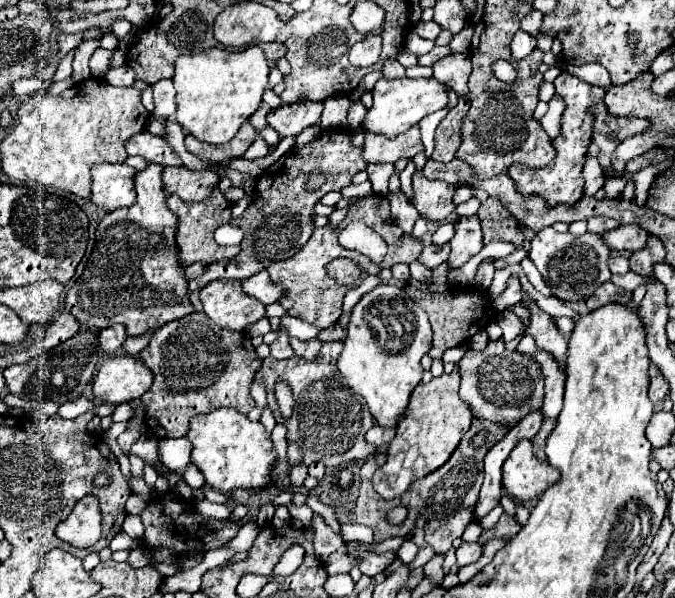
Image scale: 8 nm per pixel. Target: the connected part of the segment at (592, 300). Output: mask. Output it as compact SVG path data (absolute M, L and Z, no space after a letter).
M607 281L607 283L599 285L599 289L587 299L587 307L593 311L593 309L599 309L601 305L607 305L607 303L627 305L629 301L631 301L631 291L615 287L611 281Z

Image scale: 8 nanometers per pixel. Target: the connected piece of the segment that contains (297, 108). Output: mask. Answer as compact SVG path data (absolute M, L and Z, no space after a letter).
M309 101L307 105L283 105L267 115L267 125L271 125L283 139L301 133L309 125L315 125L319 121L321 111L323 111L321 101L317 103Z

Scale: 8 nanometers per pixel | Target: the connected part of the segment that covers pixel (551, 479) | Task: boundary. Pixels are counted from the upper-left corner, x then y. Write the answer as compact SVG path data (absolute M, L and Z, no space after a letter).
M523 439L503 463L503 487L515 501L539 499L551 485L559 481L559 471L547 461L541 463L533 455L531 441Z

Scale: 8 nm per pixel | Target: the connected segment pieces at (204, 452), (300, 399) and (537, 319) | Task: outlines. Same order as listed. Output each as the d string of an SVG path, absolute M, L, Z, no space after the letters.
M215 409L193 417L185 437L193 445L191 463L203 473L209 487L221 493L231 493L235 487L261 489L269 483L275 453L271 439L259 421L249 421L235 409Z
M323 343L319 355L315 361L305 361L299 357L277 361L273 357L263 359L263 367L255 373L257 381L261 381L267 389L267 403L277 421L283 421L273 390L273 381L285 379L295 389L295 411L284 422L287 428L287 441L297 443L303 451L303 465L311 465L317 461L323 461L327 467L339 467L353 461L365 461L371 457L377 447L365 441L365 433L375 425L375 419L371 417L371 411L363 397L359 397L343 379L343 375L337 369L337 355L341 353L343 343Z
M523 291L523 299L521 299L521 305L525 309L529 309L529 325L527 325L527 335L531 335L535 339L535 345L541 349L541 351L547 351L555 357L555 361L559 363L559 369L561 365L565 365L565 351L567 351L567 337L559 335L559 331L555 329L555 323L553 319L537 307L537 303L529 297L527 291Z

